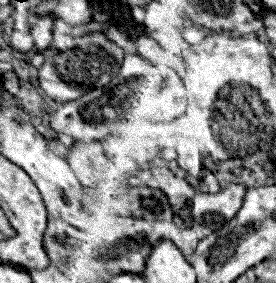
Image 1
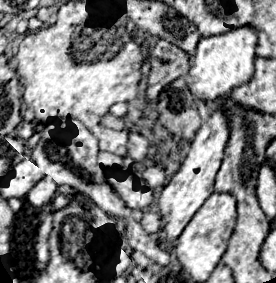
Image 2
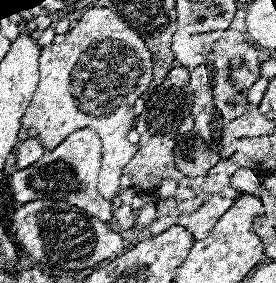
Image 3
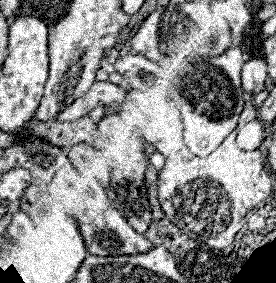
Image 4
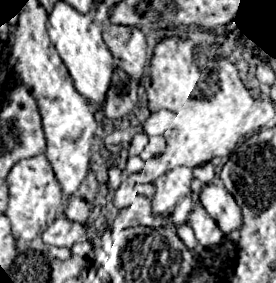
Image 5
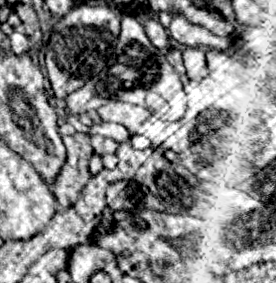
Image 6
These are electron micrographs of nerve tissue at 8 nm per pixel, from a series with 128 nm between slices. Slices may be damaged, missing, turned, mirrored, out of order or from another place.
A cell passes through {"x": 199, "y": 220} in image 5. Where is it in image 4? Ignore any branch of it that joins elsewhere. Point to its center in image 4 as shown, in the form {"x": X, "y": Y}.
{"x": 254, "y": 76}

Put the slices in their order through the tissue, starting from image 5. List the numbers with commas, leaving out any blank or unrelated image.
5, 2, 1, 4, 6, 3

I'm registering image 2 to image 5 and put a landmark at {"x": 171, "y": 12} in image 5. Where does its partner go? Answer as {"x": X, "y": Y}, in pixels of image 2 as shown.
{"x": 145, "y": 15}

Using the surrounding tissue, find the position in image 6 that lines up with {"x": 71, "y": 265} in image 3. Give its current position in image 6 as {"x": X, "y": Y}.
{"x": 53, "y": 47}

